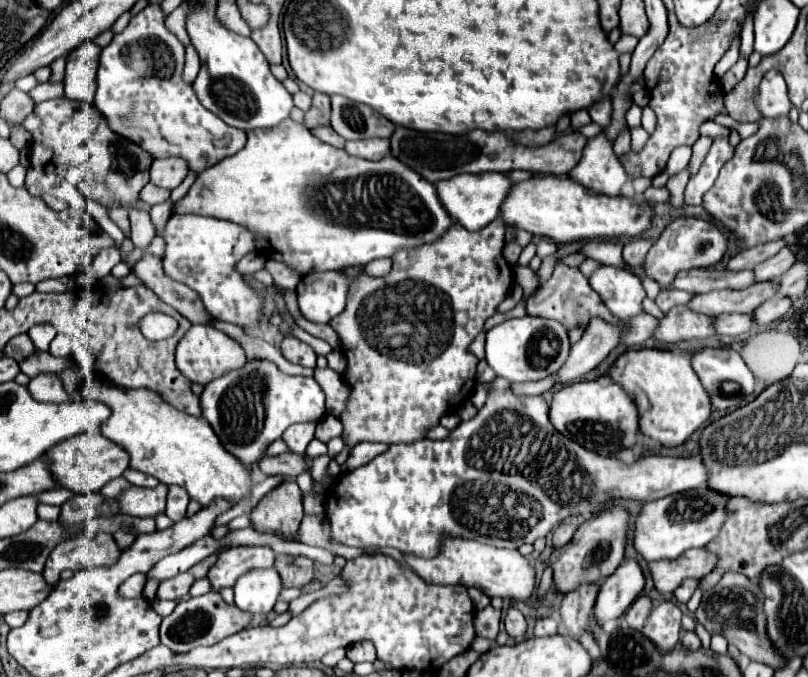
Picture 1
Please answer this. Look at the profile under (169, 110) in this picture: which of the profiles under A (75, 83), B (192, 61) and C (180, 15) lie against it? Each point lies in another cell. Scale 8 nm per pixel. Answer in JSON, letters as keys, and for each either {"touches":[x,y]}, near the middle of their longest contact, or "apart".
{"A":{"touches":[98,60]},"B":{"touches":[182,69]},"C":{"touches":[173,33]}}

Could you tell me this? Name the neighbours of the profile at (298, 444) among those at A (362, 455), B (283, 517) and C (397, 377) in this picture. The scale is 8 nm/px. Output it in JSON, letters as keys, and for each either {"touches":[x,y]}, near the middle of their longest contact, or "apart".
{"A":"apart","B":"apart","C":"apart"}

